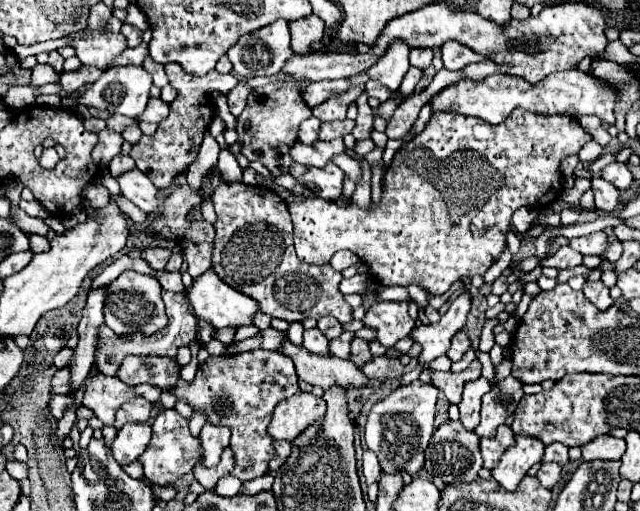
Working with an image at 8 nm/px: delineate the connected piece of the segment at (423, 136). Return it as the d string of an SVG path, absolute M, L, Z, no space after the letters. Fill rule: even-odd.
M516 109L504 123L500 125L490 125L478 117L466 117L466 115L460 115L460 113L434 113L432 119L428 121L426 129L416 135L412 141L406 141L394 155L392 159L392 165L390 169L386 171L386 177L384 177L384 193L382 193L382 199L380 199L380 205L378 207L368 207L366 211L358 209L356 203L352 203L350 207L344 207L344 205L338 205L334 201L326 201L326 199L306 199L302 203L292 203L288 205L290 209L290 215L292 215L292 221L294 221L294 247L296 247L296 253L298 253L298 259L304 261L304 263L310 263L310 265L326 265L330 263L332 255L336 251L342 251L342 249L350 249L352 253L356 253L368 267L370 267L370 273L380 279L384 285L418 285L426 291L430 291L432 295L442 295L446 293L456 281L462 281L462 279L472 279L474 275L484 275L490 265L502 255L502 251L506 249L506 235L512 231L512 213L520 207L546 207L550 205L556 197L560 197L562 193L562 173L560 173L560 163L562 159L566 159L568 155L574 155L580 151L580 147L584 143L592 141L592 135L576 121L576 119L570 119L570 117L560 117L560 115L552 115L552 117L542 117L542 115L534 115L530 111L524 111L524 109Z

